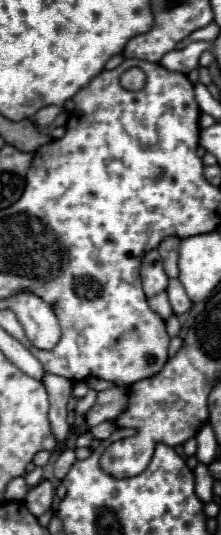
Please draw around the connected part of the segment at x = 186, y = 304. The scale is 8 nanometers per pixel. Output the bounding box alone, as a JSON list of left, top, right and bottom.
[167,278,191,314]

